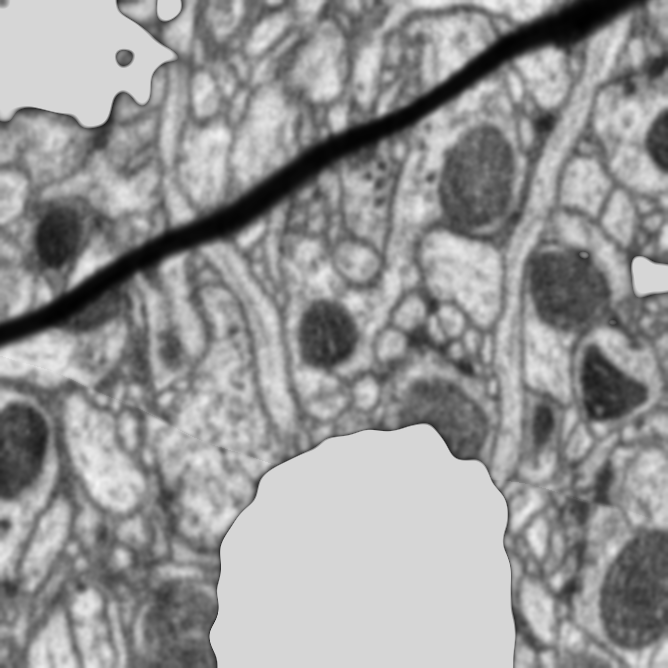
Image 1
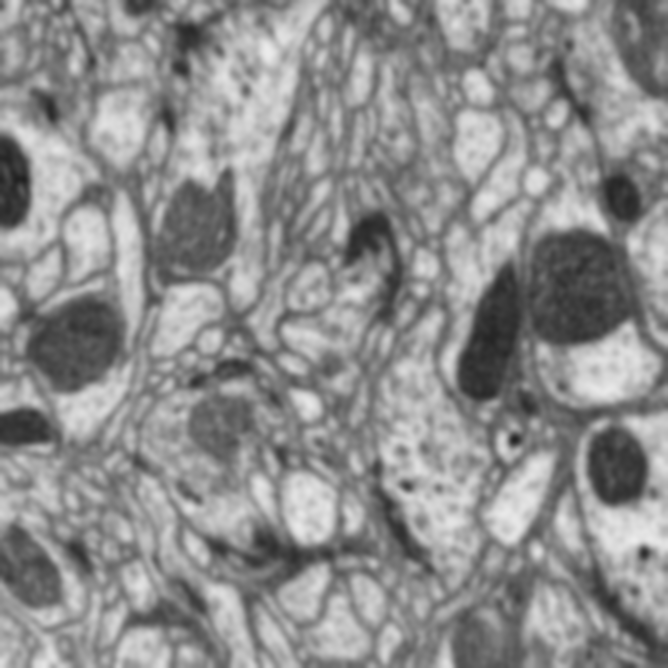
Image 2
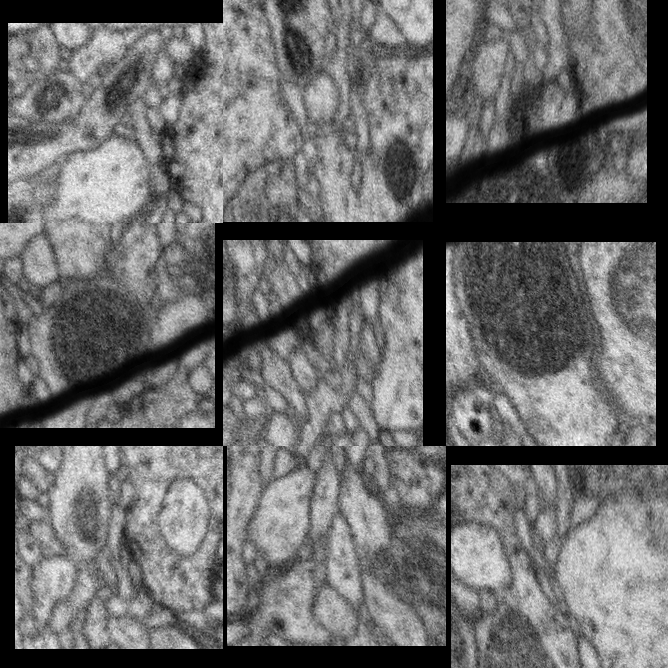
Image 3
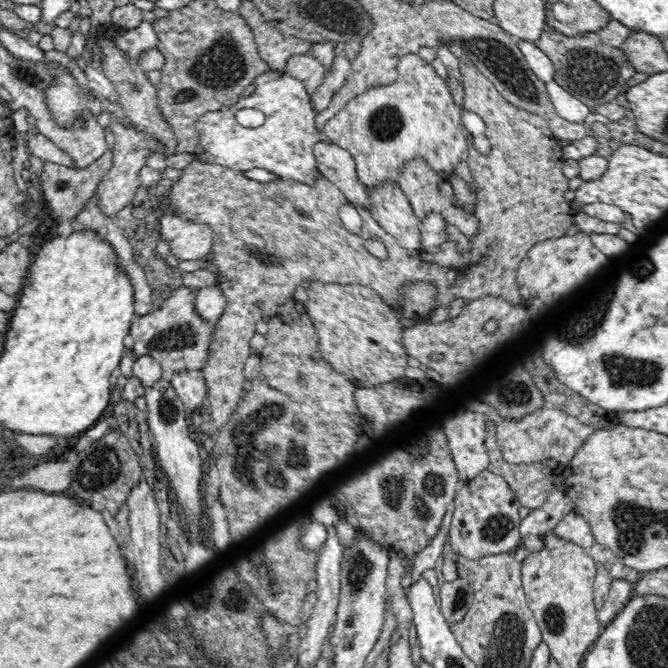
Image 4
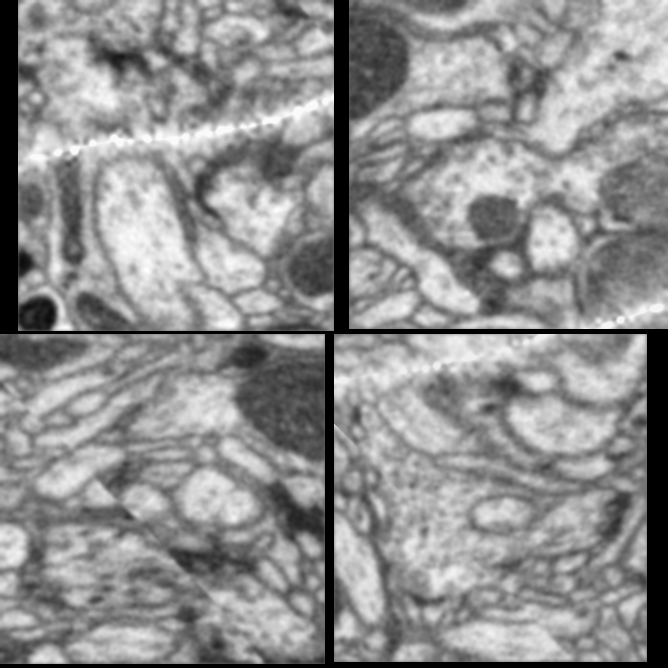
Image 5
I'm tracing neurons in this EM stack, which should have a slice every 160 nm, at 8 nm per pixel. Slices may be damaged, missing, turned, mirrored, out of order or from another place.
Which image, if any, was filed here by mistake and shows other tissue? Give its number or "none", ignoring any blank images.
4

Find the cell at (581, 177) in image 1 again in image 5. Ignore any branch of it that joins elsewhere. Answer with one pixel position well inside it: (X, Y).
(230, 268)

